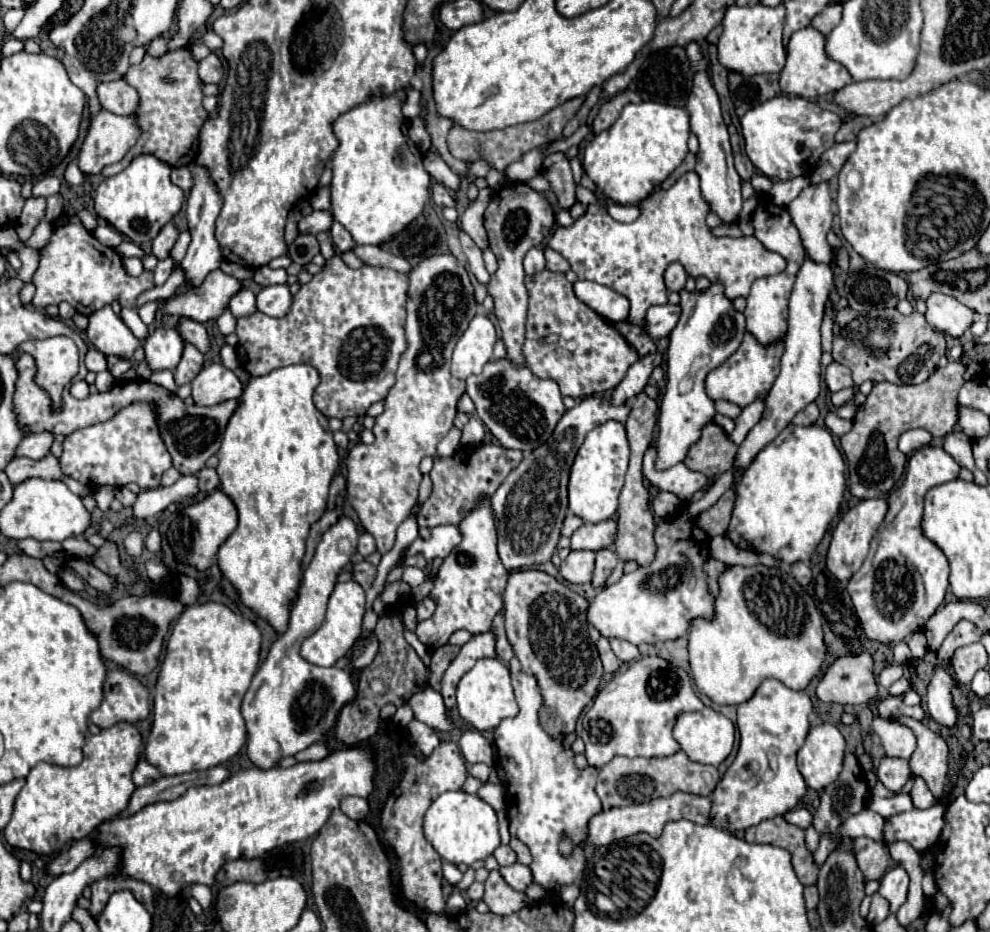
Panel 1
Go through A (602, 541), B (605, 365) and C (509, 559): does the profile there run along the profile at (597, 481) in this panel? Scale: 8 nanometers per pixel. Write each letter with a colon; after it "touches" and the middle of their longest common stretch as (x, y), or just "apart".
A: touches (599, 522)
B: apart
C: touches (577, 452)

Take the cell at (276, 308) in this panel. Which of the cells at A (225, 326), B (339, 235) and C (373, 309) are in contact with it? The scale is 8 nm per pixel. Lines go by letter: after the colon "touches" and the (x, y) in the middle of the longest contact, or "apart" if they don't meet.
A: apart
B: apart
C: touches (275, 316)

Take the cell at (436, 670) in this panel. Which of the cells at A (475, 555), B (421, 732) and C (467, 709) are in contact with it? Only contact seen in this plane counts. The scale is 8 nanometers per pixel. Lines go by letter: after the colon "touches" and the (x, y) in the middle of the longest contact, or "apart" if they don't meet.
A: touches (439, 646)
B: apart
C: apart

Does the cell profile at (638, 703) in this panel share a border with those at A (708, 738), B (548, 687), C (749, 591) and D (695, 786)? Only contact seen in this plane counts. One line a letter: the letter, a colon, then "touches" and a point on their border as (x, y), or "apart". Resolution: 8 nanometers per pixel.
A: touches (676, 721)
B: touches (597, 691)
C: touches (693, 684)
D: touches (638, 756)

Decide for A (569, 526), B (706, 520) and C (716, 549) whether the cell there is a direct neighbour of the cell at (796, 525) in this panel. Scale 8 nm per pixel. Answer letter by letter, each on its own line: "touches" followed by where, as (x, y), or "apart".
A: apart
B: touches (732, 510)
C: touches (739, 546)

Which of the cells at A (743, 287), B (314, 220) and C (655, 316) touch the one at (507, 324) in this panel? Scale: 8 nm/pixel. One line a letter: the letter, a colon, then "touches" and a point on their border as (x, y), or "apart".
A: touches (550, 235)
B: apart
C: apart

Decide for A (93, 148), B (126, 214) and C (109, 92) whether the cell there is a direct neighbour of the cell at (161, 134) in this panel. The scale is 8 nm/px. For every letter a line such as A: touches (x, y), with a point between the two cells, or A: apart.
A: touches (128, 149)
B: touches (136, 156)
C: touches (136, 92)

